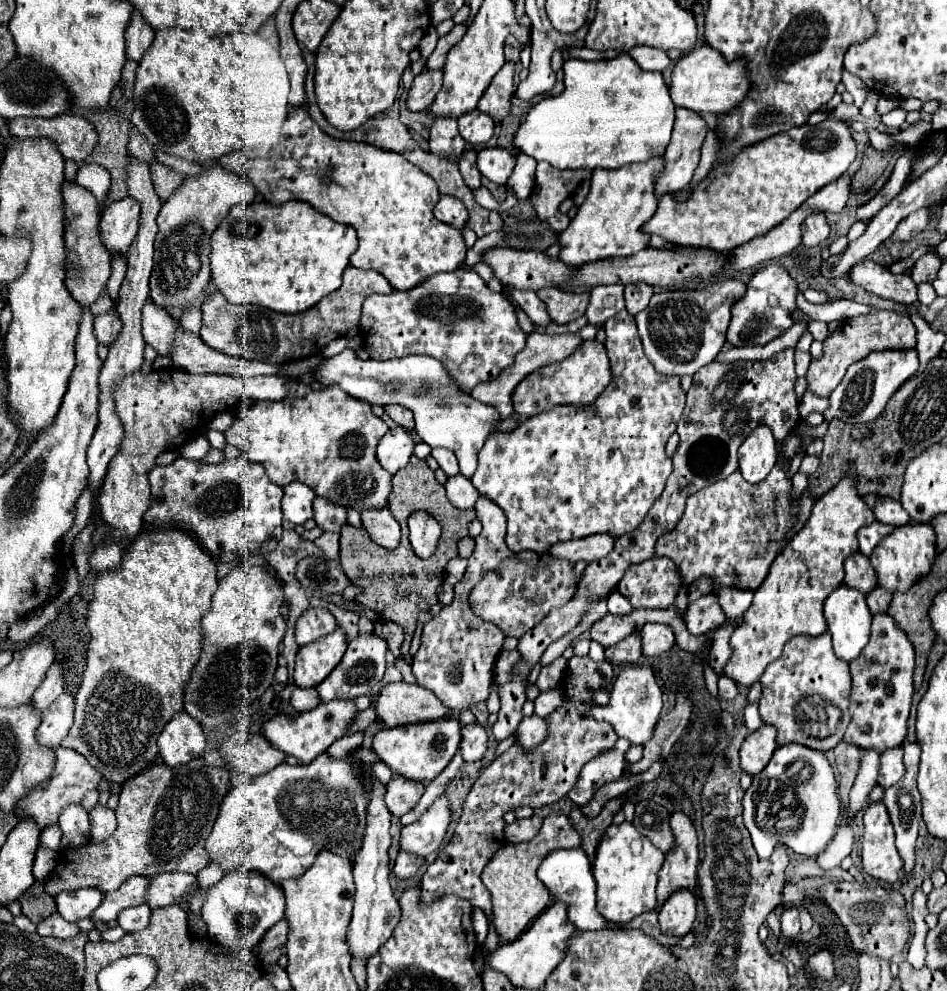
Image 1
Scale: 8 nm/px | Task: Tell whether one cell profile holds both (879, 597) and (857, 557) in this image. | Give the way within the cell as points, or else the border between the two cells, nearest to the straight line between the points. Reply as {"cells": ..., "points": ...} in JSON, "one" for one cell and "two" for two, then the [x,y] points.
{"cells":"two","points":[[866,595],[868,592],[871,592],[871,589],[874,589],[875,585],[877,584]]}

